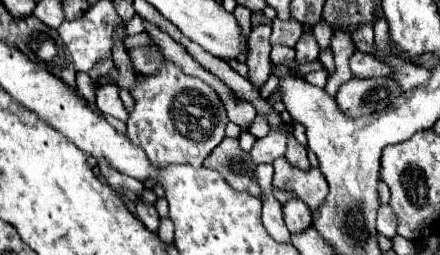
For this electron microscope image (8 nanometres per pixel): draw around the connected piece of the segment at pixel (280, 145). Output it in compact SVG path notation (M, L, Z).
M271 130L265 138L255 142L255 146L249 152L251 160L255 164L271 164L275 158L285 154L285 144L287 144L285 130Z

